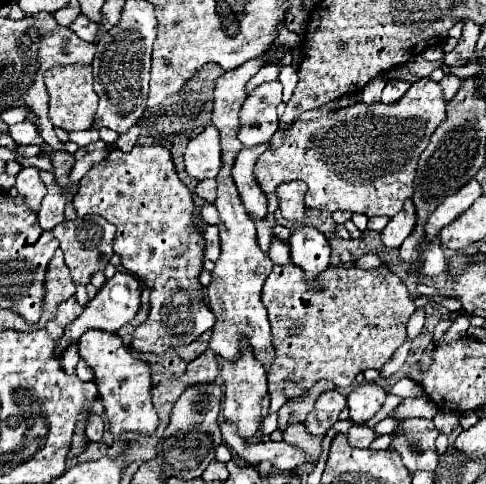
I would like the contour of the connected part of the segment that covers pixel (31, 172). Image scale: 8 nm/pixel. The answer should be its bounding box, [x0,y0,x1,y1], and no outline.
[16,168,46,212]

